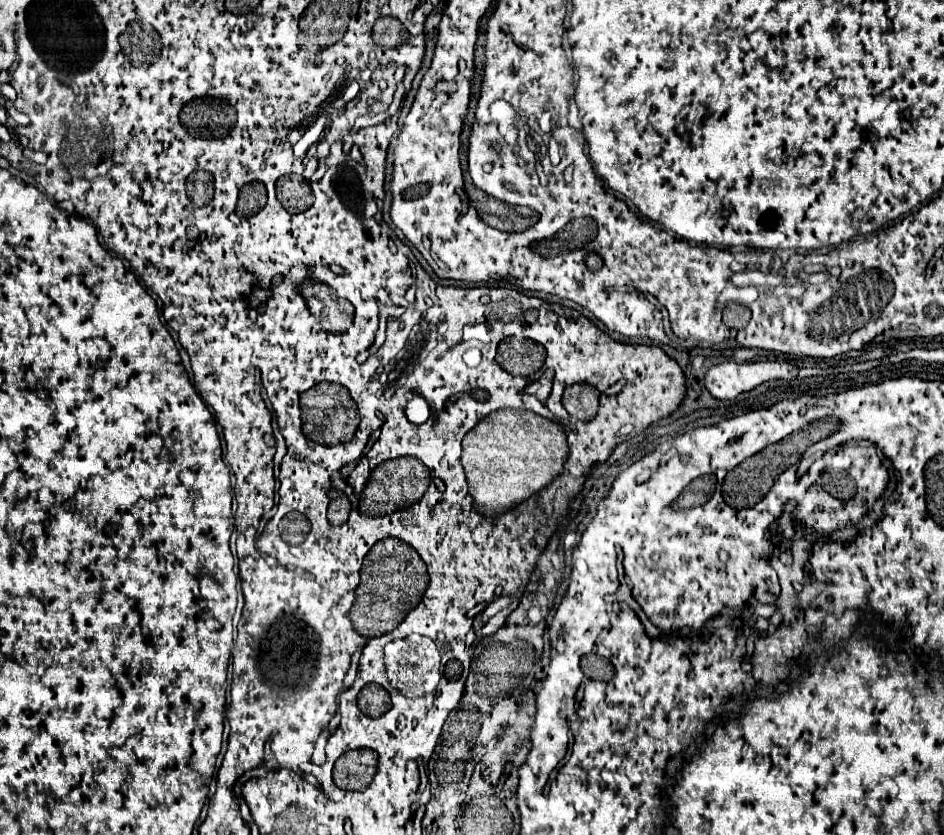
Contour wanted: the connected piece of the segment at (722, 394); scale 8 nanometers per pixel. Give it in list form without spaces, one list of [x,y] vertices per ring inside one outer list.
[[[755,361],[752,363],[722,363],[708,371],[706,389],[718,399],[734,399],[740,393],[752,391],[754,387],[774,379],[794,379],[788,373],[790,364],[780,361]]]

